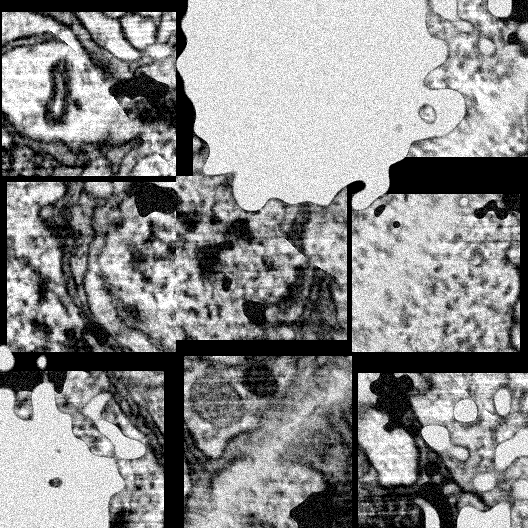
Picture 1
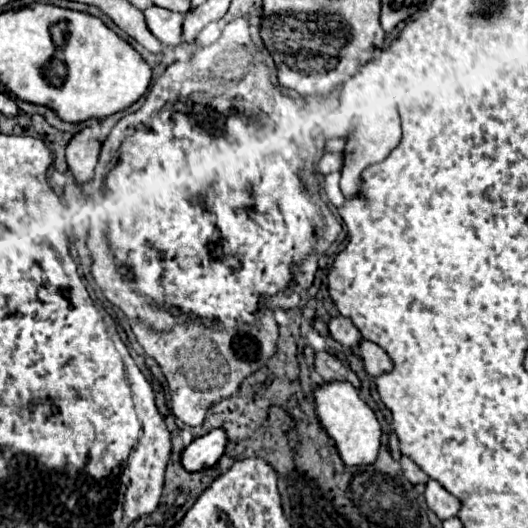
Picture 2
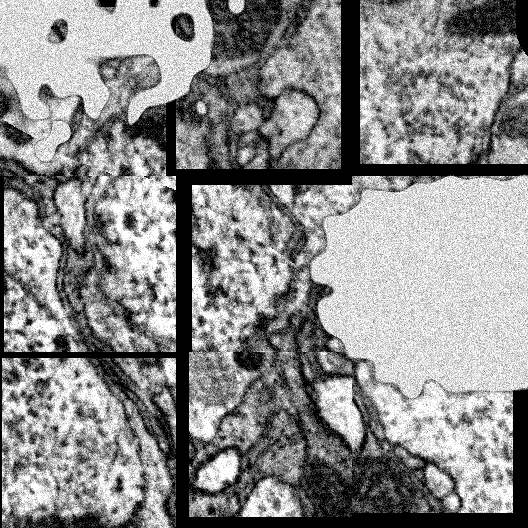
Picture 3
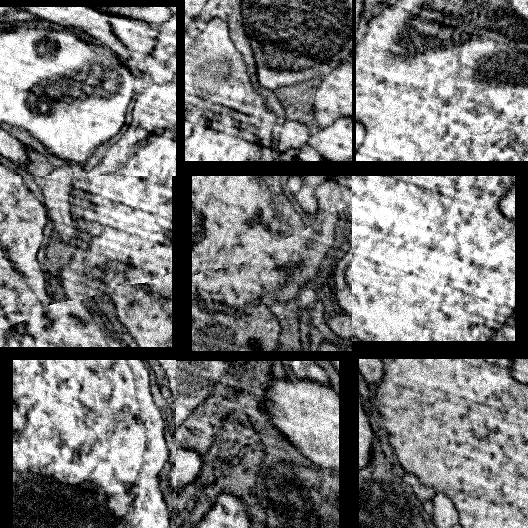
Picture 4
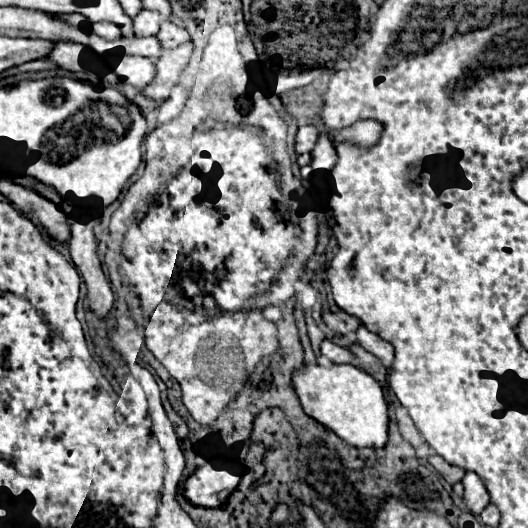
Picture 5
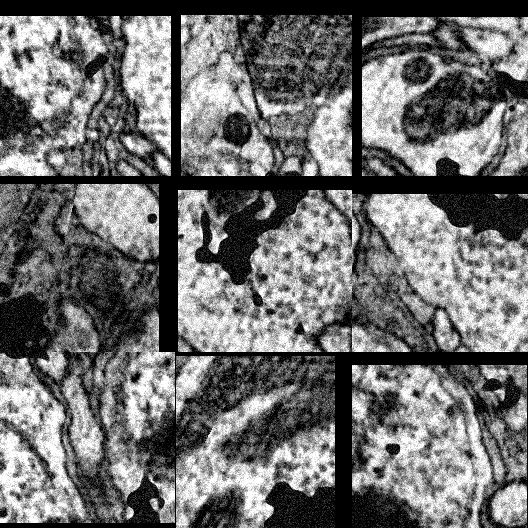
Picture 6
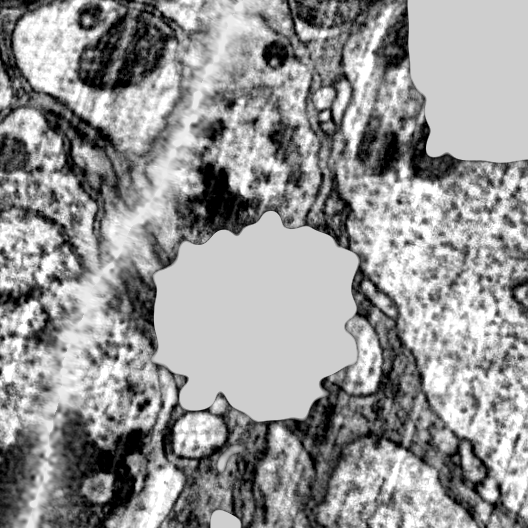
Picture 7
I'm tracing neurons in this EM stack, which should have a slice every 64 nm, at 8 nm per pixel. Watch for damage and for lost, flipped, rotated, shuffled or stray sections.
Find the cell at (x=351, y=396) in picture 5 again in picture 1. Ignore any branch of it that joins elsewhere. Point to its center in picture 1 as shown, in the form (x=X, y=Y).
(x=393, y=451)

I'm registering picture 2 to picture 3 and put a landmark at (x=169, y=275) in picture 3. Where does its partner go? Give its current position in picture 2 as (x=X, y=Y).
(x=186, y=243)

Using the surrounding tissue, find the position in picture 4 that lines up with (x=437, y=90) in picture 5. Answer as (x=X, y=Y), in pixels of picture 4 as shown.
(x=417, y=104)

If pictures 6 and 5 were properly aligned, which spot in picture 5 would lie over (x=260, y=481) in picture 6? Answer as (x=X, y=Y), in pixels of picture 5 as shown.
(x=457, y=132)

